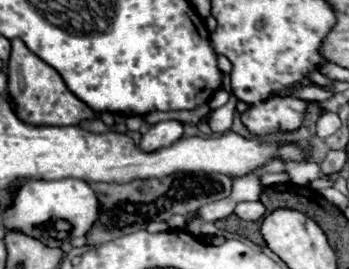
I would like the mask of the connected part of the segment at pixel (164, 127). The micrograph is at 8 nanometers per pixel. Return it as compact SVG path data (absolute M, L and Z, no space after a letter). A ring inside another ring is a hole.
M178 121L156 123L150 127L150 131L146 135L142 135L140 149L144 149L146 153L152 153L156 149L164 149L182 137L182 129L184 127Z

